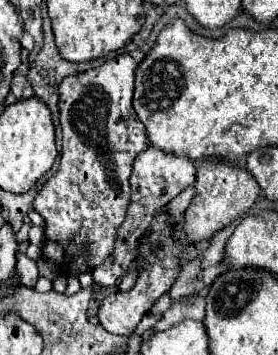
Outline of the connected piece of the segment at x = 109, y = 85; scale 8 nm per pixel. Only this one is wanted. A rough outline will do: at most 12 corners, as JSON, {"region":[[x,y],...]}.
{"region":[[121,54],[61,80],[59,170],[33,202],[65,274],[105,262],[147,148]]}

